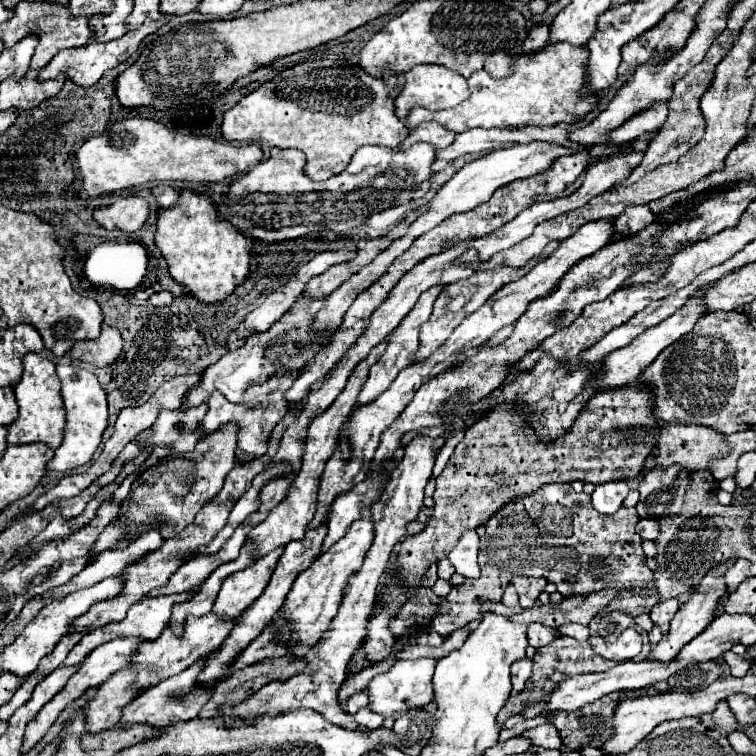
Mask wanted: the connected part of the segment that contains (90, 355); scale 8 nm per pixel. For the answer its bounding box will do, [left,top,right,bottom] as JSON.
[71,324,123,366]

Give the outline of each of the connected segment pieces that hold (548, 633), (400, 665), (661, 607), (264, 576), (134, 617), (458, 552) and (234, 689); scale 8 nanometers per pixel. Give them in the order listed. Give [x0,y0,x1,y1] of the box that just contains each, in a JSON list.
[[527,624,559,648],[367,658,437,718],[651,598,679,634],[213,546,285,618],[65,588,199,666],[447,532,479,578],[199,656,305,718]]

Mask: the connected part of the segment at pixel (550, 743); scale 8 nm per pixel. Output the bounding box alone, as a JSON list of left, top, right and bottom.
[521,724,561,748]

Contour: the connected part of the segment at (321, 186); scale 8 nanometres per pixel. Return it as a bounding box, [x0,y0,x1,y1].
[217,142,435,242]

